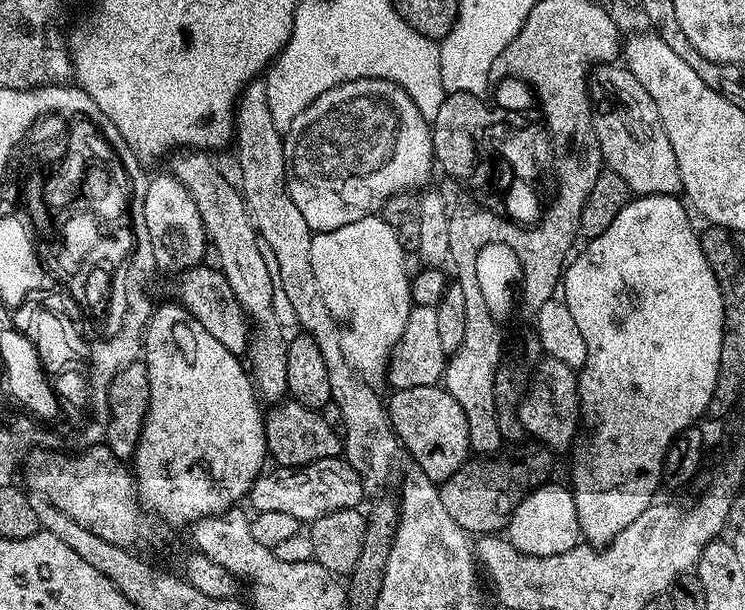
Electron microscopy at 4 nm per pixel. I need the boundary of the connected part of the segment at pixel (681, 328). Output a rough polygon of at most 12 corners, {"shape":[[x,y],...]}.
{"shape":[[676,196],[571,257],[580,535],[651,508],[707,413],[724,303]]}

